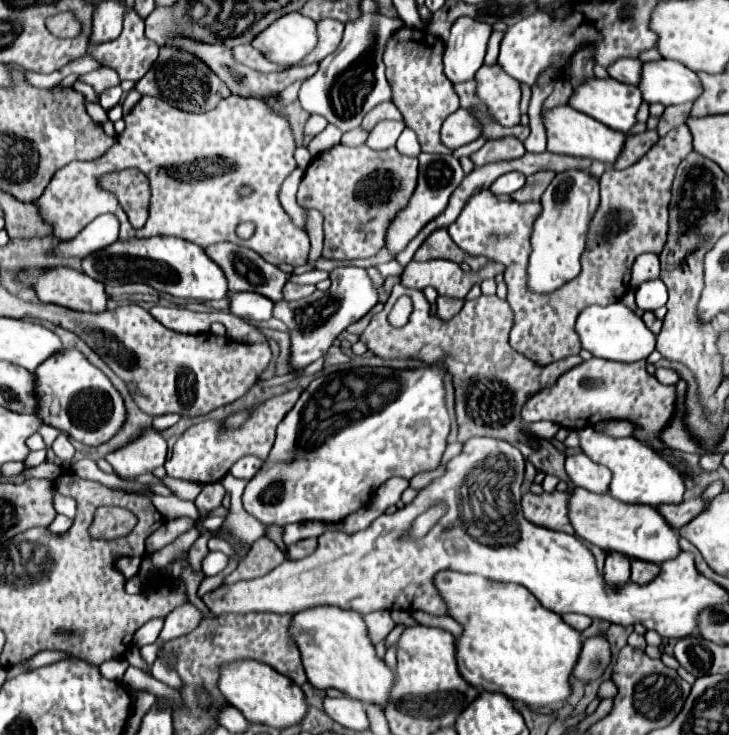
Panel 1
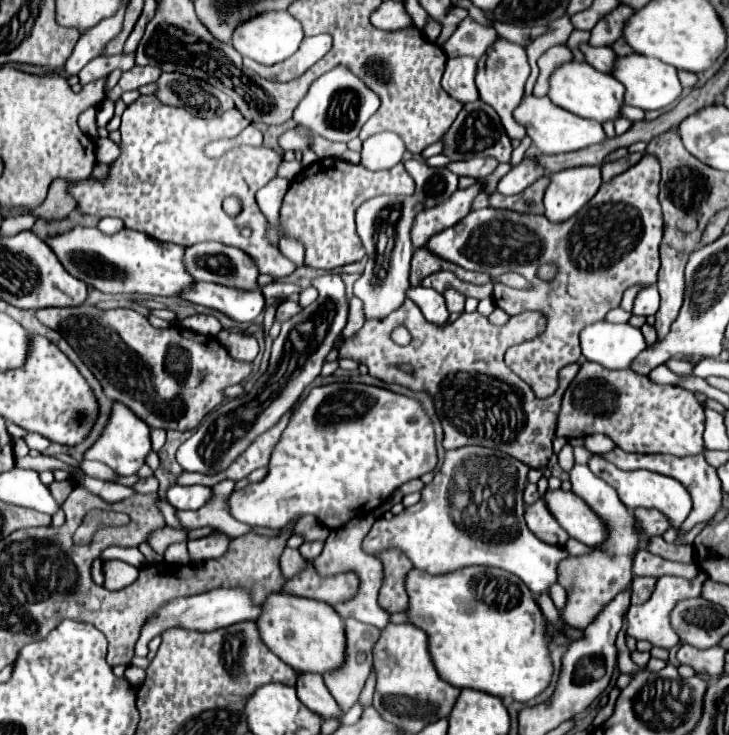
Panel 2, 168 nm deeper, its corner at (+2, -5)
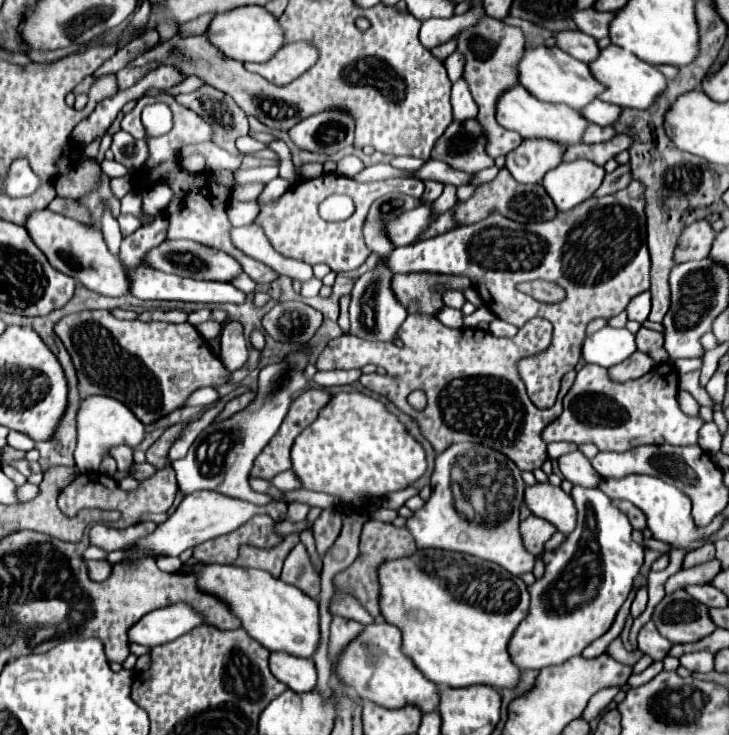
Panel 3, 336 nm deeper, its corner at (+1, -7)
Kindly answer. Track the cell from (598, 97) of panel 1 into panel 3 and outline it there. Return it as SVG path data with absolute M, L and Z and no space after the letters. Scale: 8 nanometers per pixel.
M547 45L525 47L523 57L517 63L517 75L519 75L519 83L539 101L565 103L577 111L585 107L589 101L593 101L597 93L605 89L601 83L597 83L591 77L591 71L585 63L579 63L575 57L567 55L565 51L557 47L547 47Z

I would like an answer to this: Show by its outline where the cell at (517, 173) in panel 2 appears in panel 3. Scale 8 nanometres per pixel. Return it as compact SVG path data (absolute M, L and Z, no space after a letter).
M523 139L523 143L507 155L505 167L519 183L541 183L543 175L563 161L563 151L567 151L567 147L551 143L551 139Z

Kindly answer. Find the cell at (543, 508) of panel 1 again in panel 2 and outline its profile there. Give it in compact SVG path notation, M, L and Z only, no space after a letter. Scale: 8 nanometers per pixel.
M538 499L532 505L526 505L524 519L526 519L530 531L540 541L550 543L550 545L558 545L558 547L564 547L564 543L568 541L568 533L558 525L554 515L548 513L548 507L546 507L544 499Z

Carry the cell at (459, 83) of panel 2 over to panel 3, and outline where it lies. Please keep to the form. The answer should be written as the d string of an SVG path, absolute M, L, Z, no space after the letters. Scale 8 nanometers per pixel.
M459 79L451 91L451 105L453 105L453 121L467 121L477 117L477 105L469 93L465 79Z

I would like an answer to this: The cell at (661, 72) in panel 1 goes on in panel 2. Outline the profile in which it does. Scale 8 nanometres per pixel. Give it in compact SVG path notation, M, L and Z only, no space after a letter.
M634 53L628 57L618 57L614 67L614 77L626 87L626 97L624 97L626 105L640 107L644 111L664 109L682 97L682 83L678 79L678 69L646 55Z

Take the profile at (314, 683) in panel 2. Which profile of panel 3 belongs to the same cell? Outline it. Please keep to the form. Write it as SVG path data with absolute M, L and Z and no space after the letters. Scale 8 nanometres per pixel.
M271 651L271 673L295 693L313 691L317 687L317 671L311 659L299 659L295 655L283 655L283 651Z

